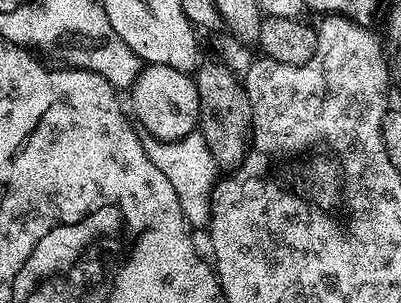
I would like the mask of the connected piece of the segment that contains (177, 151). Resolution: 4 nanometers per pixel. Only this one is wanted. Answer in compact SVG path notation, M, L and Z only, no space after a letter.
M199 130L181 140L159 140L154 134L141 131L140 141L142 150L146 150L146 158L150 158L150 162L166 174L170 186L174 186L174 194L178 194L178 202L189 225L196 230L207 229L212 218L212 192L218 183L218 169L214 154L210 154L210 146L206 146L206 138L202 138Z

